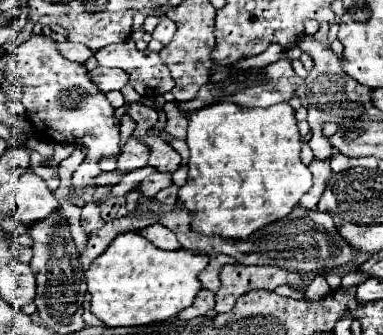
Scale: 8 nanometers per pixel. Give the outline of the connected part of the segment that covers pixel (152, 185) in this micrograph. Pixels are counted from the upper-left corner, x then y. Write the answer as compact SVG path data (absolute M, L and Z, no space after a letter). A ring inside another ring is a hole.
M154 172L154 174L148 176L144 182L140 182L138 190L140 190L144 196L152 198L152 196L156 196L162 188L168 188L170 184L172 184L172 174L160 174L160 172Z

